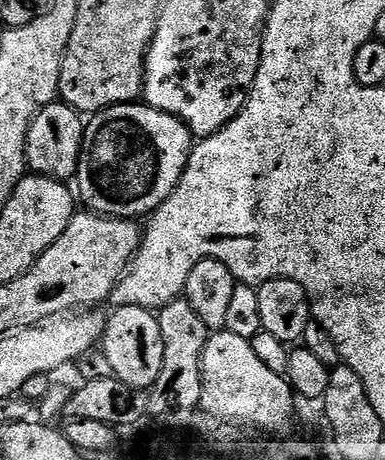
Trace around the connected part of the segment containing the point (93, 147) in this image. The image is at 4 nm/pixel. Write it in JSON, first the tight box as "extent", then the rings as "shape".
{"extent":[73,102,191,220],"shape":[[[143,102],[118,104],[103,112],[96,112],[86,121],[83,145],[79,155],[79,170],[73,177],[77,196],[90,211],[100,216],[114,216],[121,220],[150,217],[173,194],[177,182],[191,157],[191,131],[176,116],[165,114]]]}

